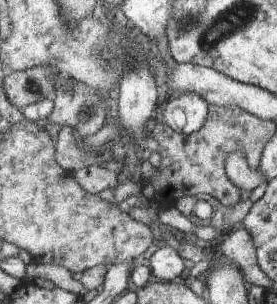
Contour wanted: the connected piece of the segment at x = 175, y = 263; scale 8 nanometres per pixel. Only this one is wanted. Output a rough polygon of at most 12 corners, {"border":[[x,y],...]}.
{"border":[[161,244],[148,264],[155,280],[182,280],[185,258]]}

